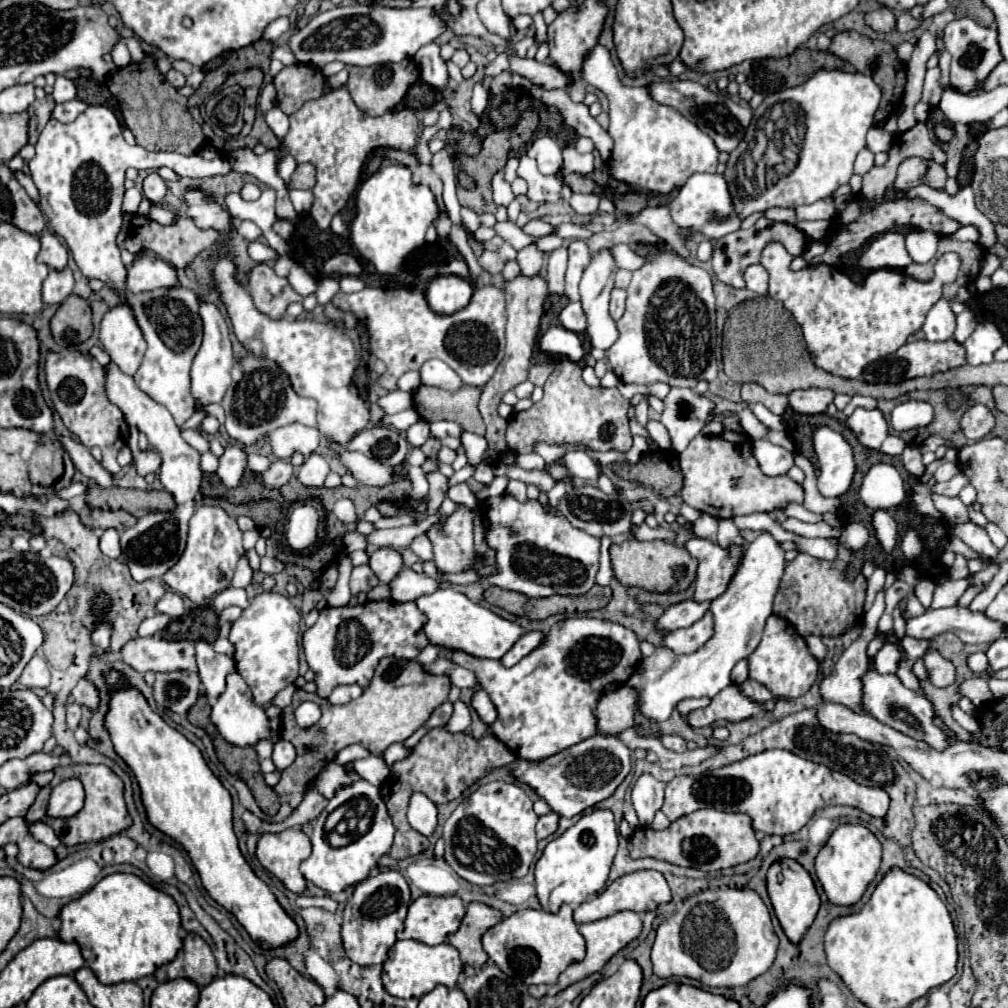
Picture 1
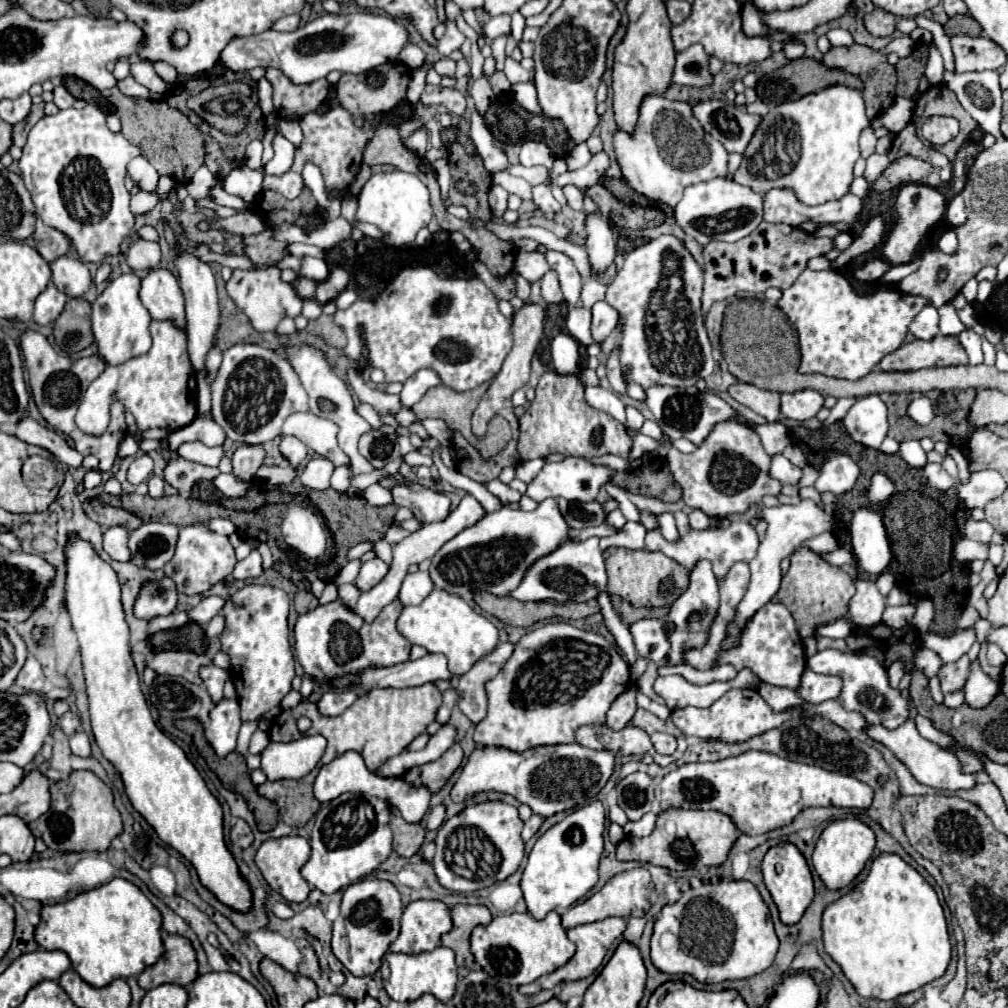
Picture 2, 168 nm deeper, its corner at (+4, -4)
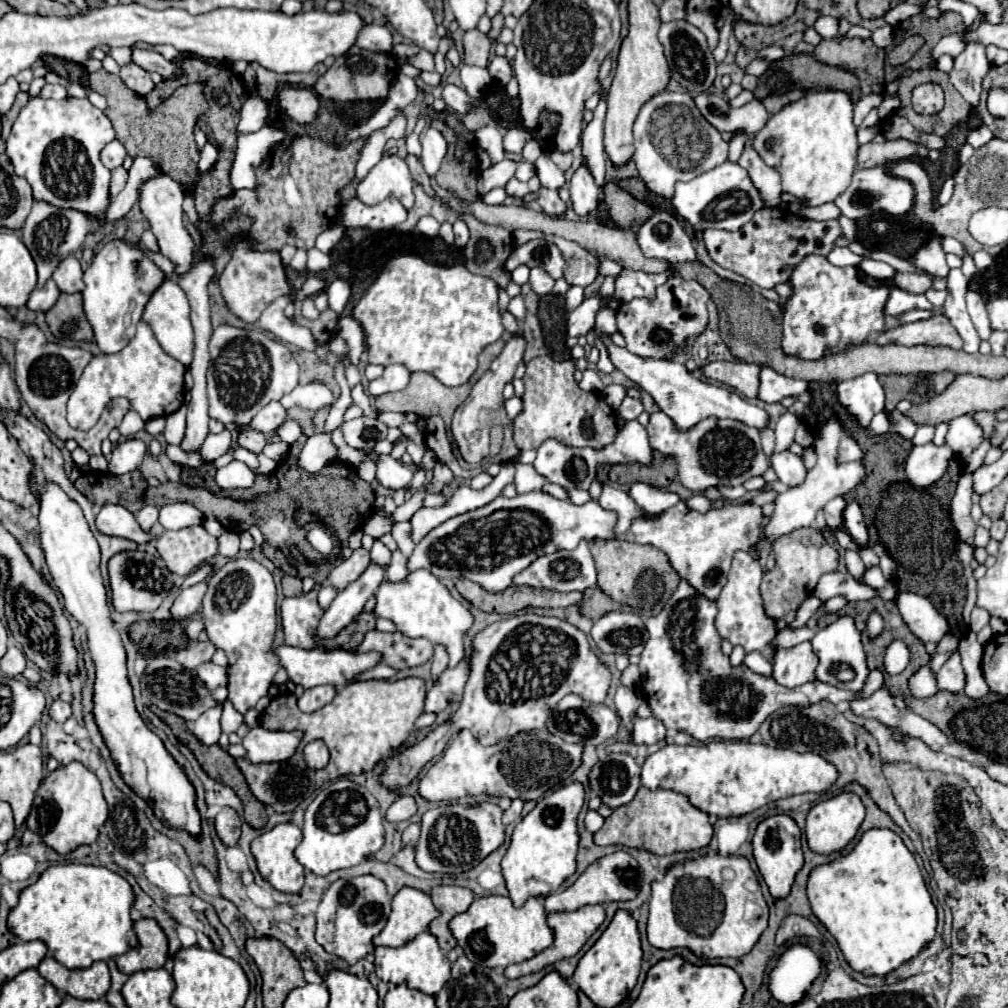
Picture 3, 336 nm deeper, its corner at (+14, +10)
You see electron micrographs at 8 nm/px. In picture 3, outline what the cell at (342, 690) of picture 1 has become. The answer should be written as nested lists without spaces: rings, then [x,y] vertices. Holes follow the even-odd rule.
[[[315,686],[315,688],[309,688],[303,692],[303,696],[299,698],[297,706],[301,712],[317,712],[321,710],[323,706],[327,706],[335,696],[335,690],[331,686]]]

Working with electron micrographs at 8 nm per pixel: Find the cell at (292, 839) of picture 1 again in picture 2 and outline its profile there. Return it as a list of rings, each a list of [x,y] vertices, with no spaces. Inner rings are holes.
[[[283,836],[283,838],[275,838],[275,840],[267,840],[259,846],[257,854],[255,854],[255,864],[261,870],[263,878],[267,880],[267,884],[279,892],[287,902],[303,902],[307,900],[309,894],[309,884],[305,882],[305,878],[301,876],[301,866],[309,860],[309,842],[303,836]]]

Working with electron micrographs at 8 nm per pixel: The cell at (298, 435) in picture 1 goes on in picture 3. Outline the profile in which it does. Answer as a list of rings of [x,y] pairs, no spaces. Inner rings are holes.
[[[287,418],[287,420],[277,428],[277,434],[279,434],[279,438],[281,438],[283,442],[293,444],[293,442],[301,436],[301,426],[299,426],[295,420]]]

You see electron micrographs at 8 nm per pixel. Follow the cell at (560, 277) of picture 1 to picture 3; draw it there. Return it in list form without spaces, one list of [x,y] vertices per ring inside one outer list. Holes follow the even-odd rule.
[[[533,268],[533,270],[531,270],[531,276],[529,276],[529,284],[531,284],[531,288],[533,288],[539,296],[545,296],[545,294],[551,292],[555,280],[553,280],[545,270]]]

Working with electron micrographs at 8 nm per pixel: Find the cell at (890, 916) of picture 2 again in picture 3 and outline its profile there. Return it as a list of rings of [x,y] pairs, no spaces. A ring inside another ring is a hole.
[[[871,828],[863,832],[861,840],[849,854],[817,866],[807,880],[807,898],[815,916],[837,938],[839,948],[851,968],[867,976],[885,976],[893,972],[897,966],[913,958],[935,936],[937,910],[931,894],[927,892],[923,874],[901,836],[887,828]]]

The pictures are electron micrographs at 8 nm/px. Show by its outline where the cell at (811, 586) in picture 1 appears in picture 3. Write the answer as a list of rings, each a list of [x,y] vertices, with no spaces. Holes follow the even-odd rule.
[[[801,528],[783,534],[781,538],[777,538],[777,542],[773,542],[773,552],[777,566],[765,572],[761,582],[761,596],[763,596],[765,614],[769,618],[783,618],[789,612],[797,610],[807,596],[811,596],[821,574],[837,570],[839,554],[815,528]]]

